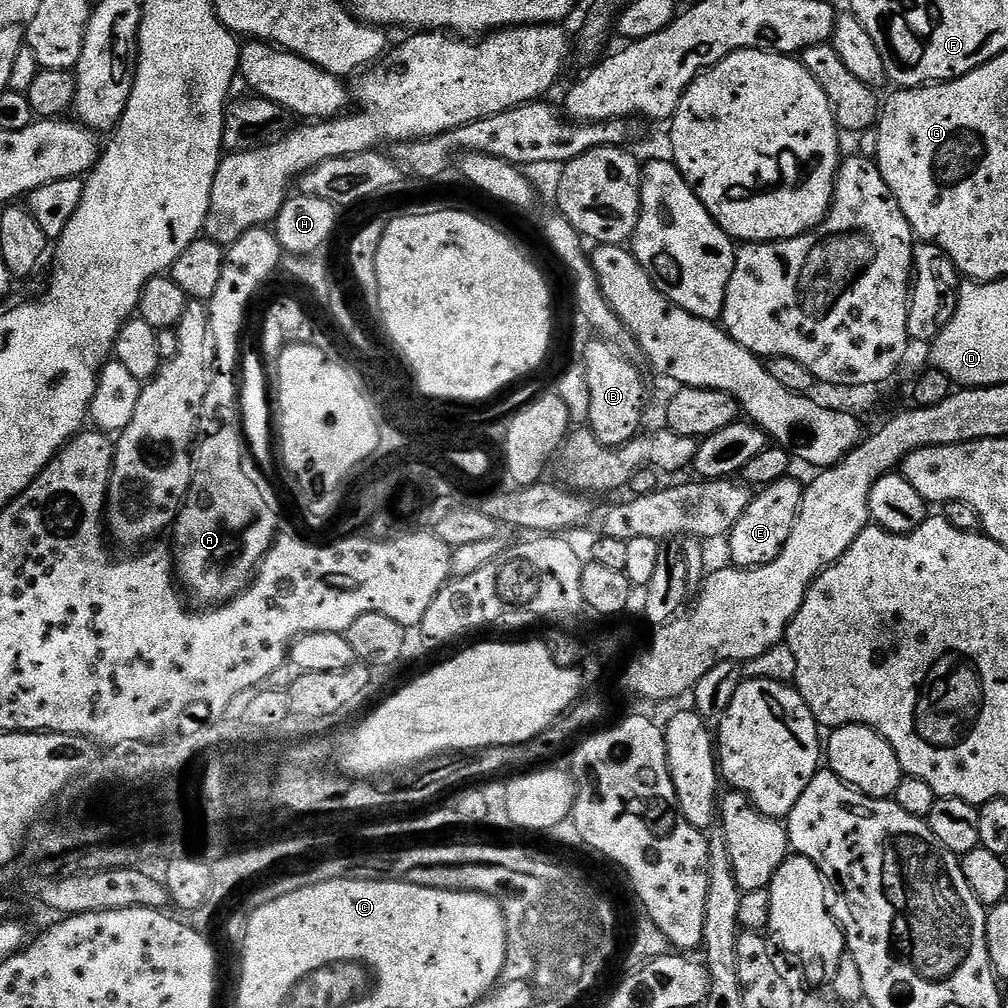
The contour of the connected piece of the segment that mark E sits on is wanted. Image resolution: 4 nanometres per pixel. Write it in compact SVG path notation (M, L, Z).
M778 478L773 484L765 484L753 495L750 506L738 518L738 522L728 533L732 564L737 568L756 568L778 558L786 538L796 521L800 503L804 497L805 485L793 478Z

